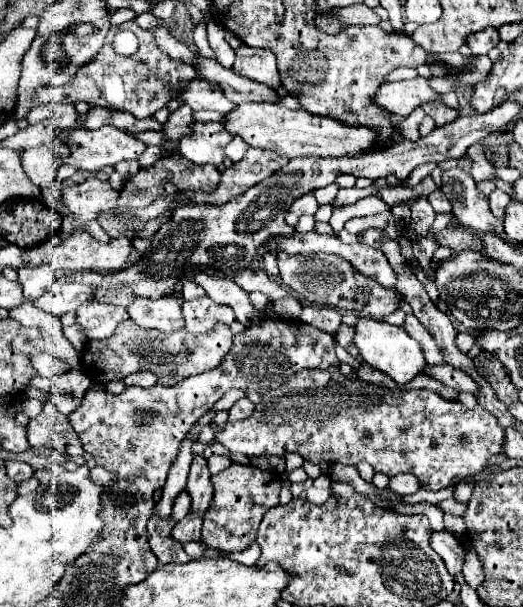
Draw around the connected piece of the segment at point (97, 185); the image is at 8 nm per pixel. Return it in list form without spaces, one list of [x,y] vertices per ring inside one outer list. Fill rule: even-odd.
[[[95,177],[87,179],[81,185],[63,189],[65,205],[81,221],[97,219],[97,215],[101,211],[115,209],[117,197],[119,197],[119,191],[113,189],[109,185],[109,181],[101,181],[101,179],[95,179]]]

